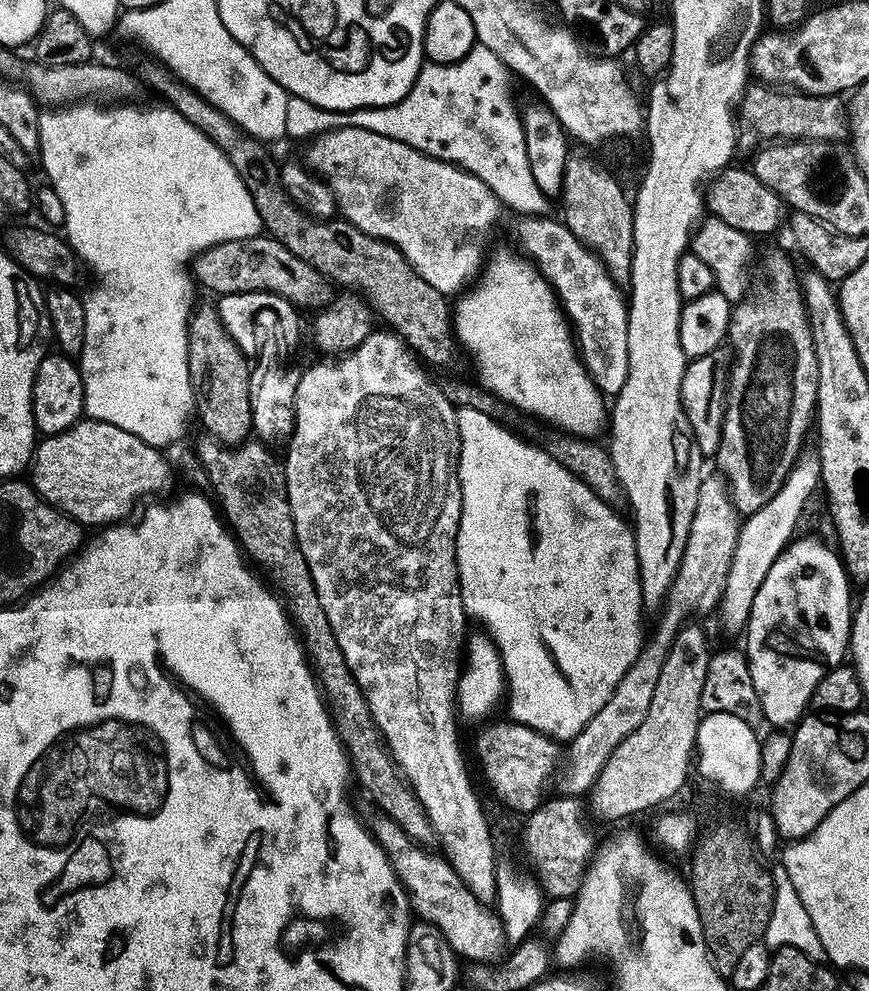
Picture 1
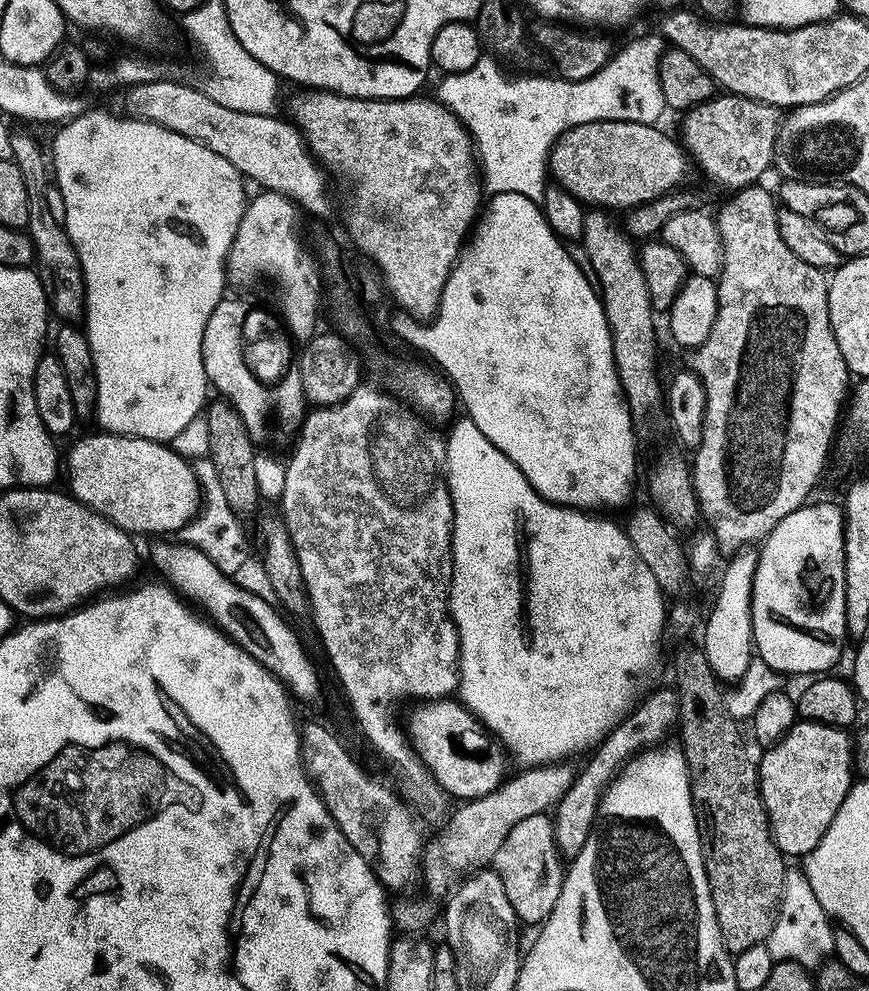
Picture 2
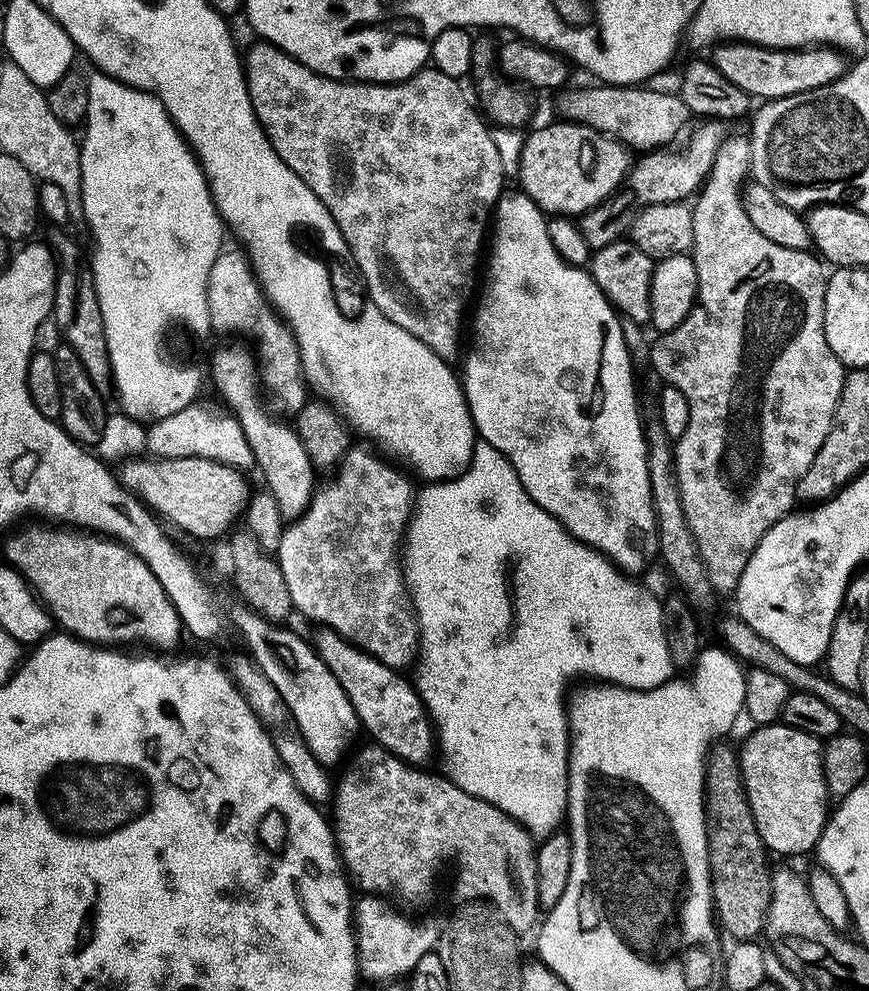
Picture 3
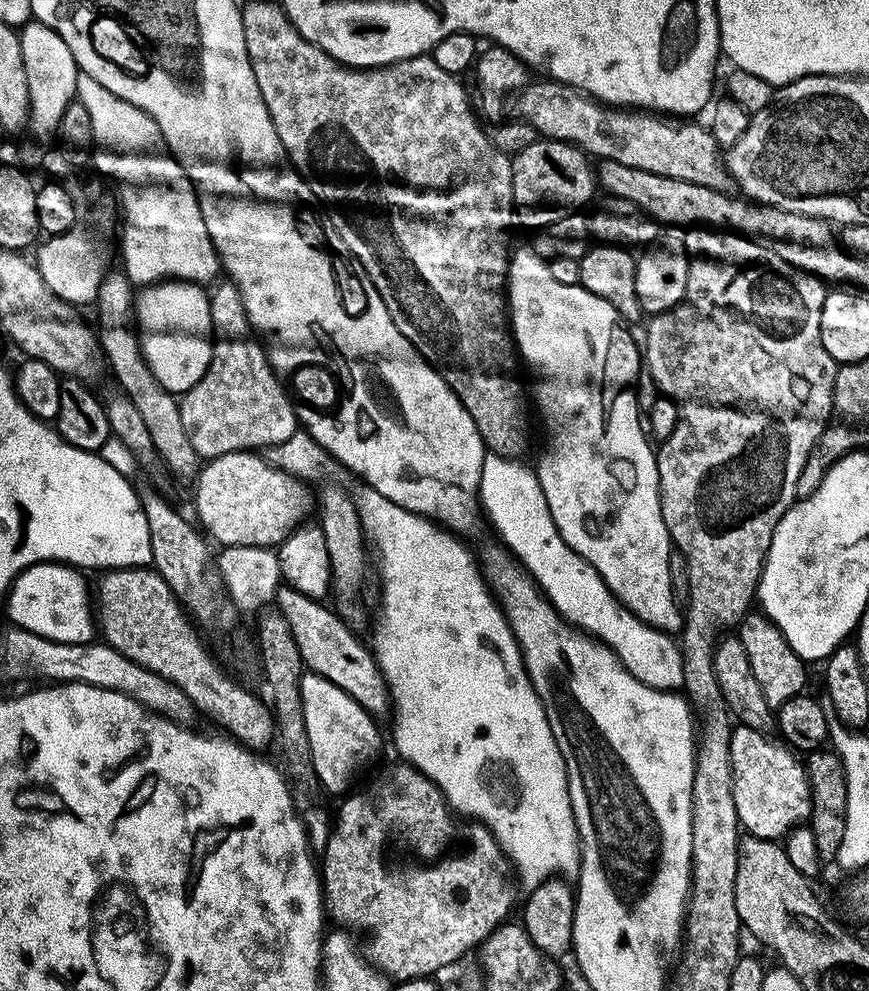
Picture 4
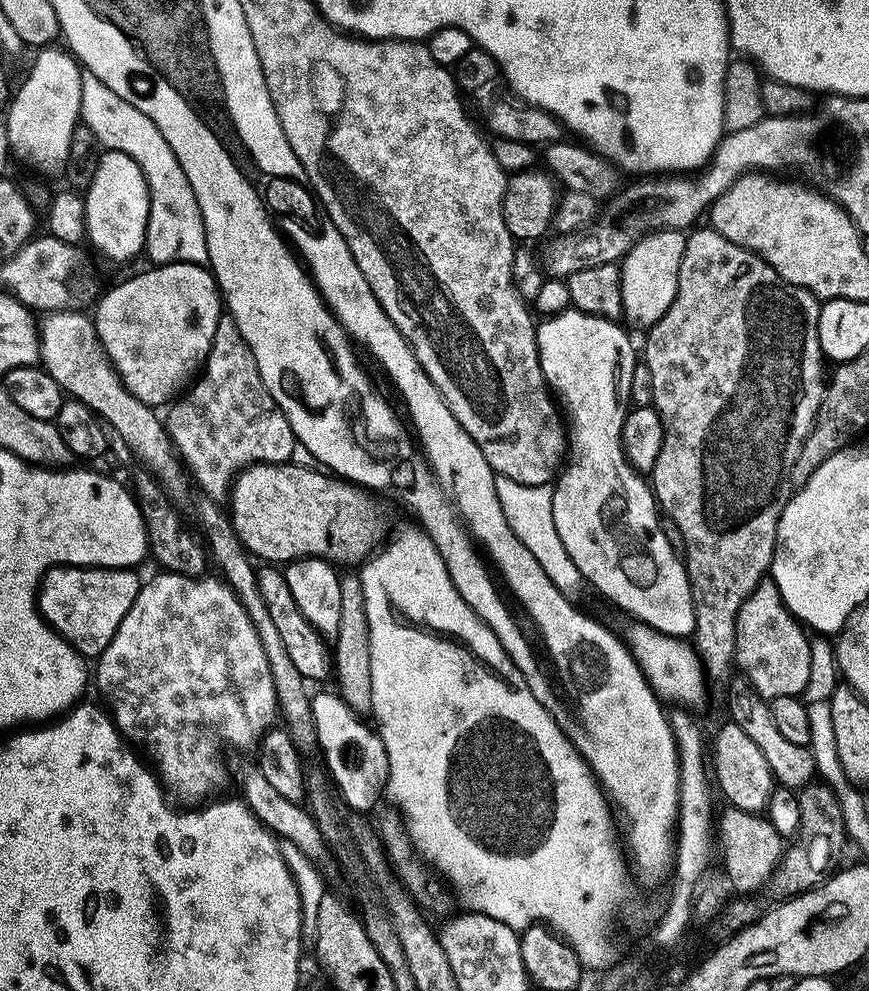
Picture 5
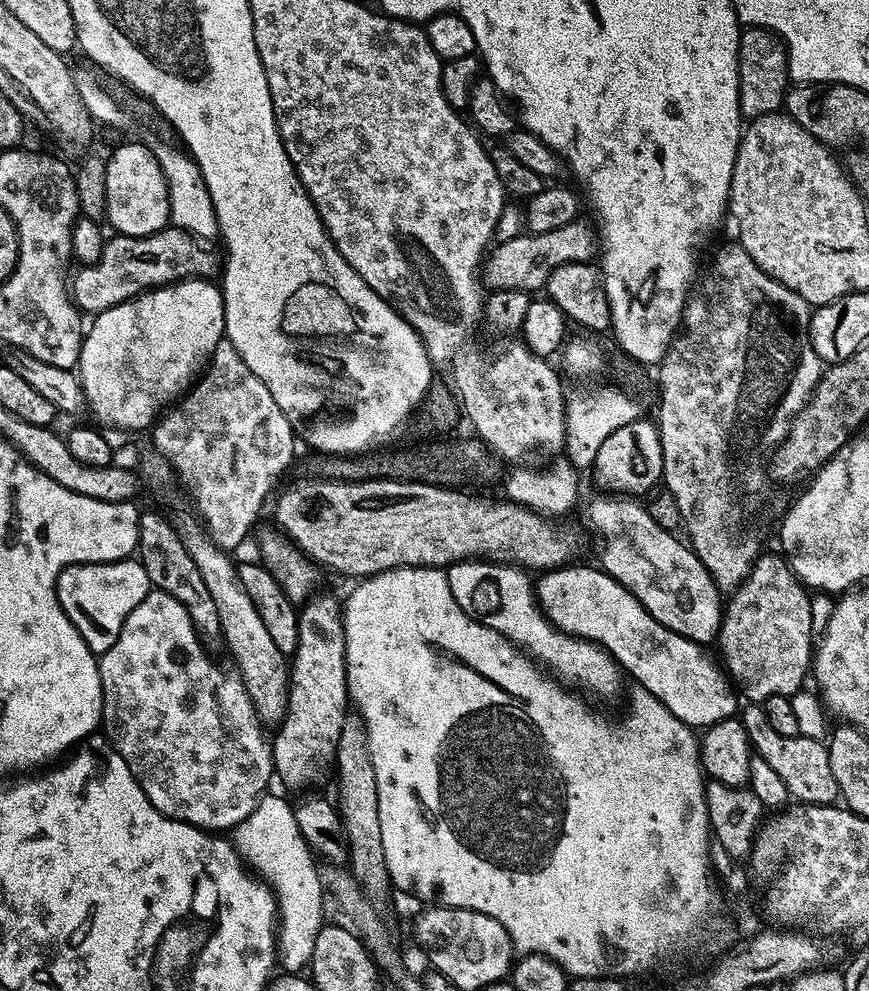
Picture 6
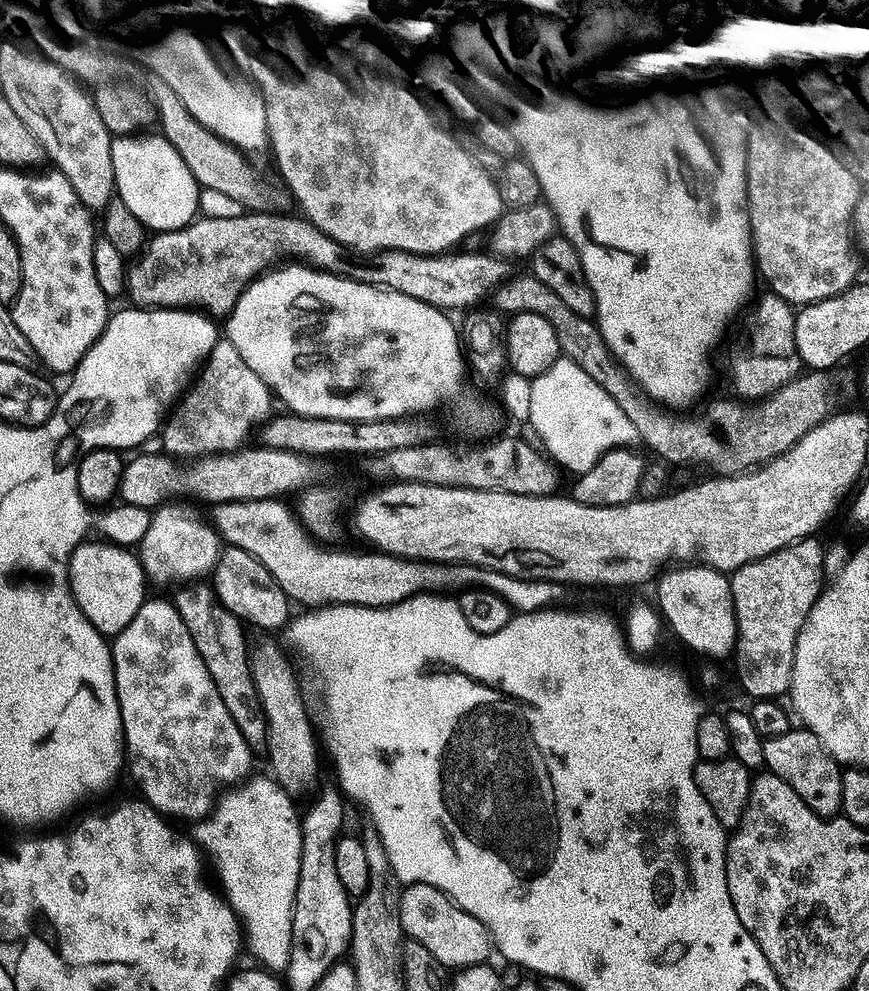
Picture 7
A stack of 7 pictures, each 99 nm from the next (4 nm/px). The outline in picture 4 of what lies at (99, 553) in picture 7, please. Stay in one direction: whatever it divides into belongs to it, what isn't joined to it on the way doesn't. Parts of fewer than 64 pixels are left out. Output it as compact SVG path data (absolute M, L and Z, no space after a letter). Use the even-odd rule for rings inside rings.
M49 562L28 568L12 584L6 607L15 627L55 644L90 644L98 636L94 596L88 593L85 573L66 564Z

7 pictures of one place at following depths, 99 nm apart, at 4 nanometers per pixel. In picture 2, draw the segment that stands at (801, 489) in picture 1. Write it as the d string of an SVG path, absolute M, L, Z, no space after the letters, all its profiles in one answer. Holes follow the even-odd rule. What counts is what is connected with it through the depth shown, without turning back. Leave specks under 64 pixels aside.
M755 551L737 552L731 557L728 569L720 580L720 593L716 596L716 606L708 618L708 661L720 682L739 682L750 670L754 661L754 637L752 634L752 594L754 578L758 570L759 555Z

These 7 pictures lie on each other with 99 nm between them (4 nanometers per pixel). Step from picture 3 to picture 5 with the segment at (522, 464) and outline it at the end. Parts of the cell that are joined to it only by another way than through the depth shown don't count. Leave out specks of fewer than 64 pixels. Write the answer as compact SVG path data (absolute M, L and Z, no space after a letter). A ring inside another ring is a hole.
M575 310L564 312L561 316L553 316L545 319L539 325L536 337L540 347L540 361L542 370L548 379L548 387L558 397L559 403L566 409L567 419L570 421L570 455L566 460L566 467L561 471L555 481L553 494L554 523L558 530L558 535L562 538L562 543L566 546L566 551L570 554L574 564L581 572L583 581L588 585L593 584L606 599L612 604L617 604L624 612L629 612L634 621L646 627L652 627L662 635L692 638L696 634L696 611L694 610L694 594L692 593L692 583L688 577L688 569L685 561L676 557L676 548L672 545L670 537L664 533L664 528L660 525L662 513L656 503L656 494L652 491L652 485L628 460L628 455L624 453L624 423L633 403L633 384L638 373L638 348L632 345L632 340L620 329L621 325L615 320L603 320L597 316L587 316Z

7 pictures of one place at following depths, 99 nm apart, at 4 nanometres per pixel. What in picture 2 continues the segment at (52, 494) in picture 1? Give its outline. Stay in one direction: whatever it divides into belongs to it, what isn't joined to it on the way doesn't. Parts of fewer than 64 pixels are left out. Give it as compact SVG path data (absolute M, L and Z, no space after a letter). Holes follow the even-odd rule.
M99 434L84 436L66 452L66 476L70 495L80 504L102 514L129 534L141 532L147 538L164 538L173 532L179 534L201 513L202 495L193 465L172 446L158 441L139 440L136 437Z

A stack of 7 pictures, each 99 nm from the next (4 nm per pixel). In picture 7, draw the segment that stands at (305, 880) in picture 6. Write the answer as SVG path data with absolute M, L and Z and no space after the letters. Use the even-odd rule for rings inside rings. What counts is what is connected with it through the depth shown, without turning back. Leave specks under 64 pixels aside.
M249 779L225 791L216 802L209 819L195 825L194 839L205 857L212 856L216 876L220 879L223 899L236 911L246 929L246 948L261 960L263 967L273 974L288 971L292 953L292 915L296 909L296 895L300 881L300 859L304 849L302 816L289 796L275 779Z

